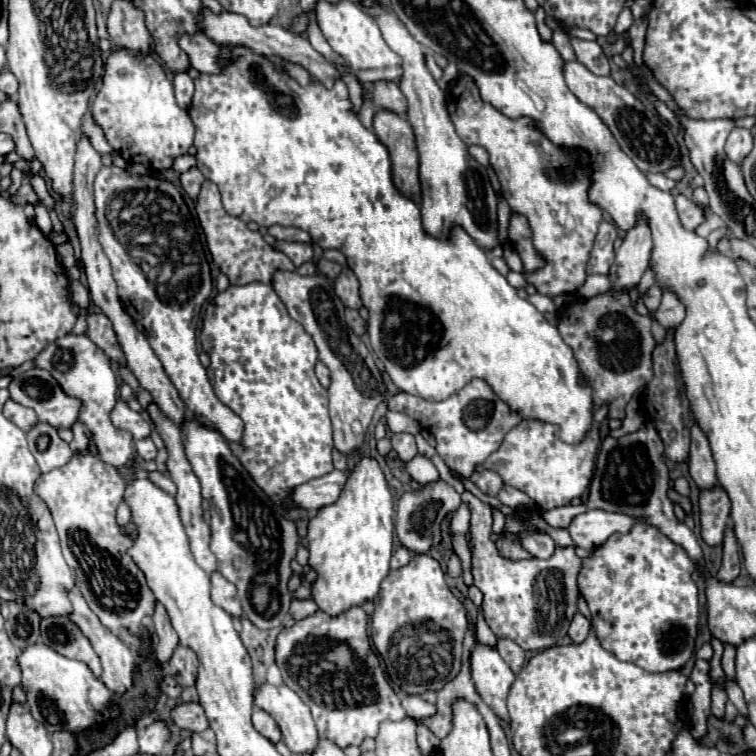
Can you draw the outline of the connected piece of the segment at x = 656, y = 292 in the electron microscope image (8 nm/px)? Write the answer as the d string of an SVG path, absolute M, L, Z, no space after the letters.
M653 285L653 287L647 291L647 295L645 295L645 305L647 305L649 311L655 311L655 309L659 307L659 303L661 303L661 293L663 293L663 289L661 289L659 285Z

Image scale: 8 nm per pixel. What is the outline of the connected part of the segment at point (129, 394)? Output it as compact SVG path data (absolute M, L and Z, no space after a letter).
M123 381L121 387L119 387L119 395L121 395L121 397L123 397L135 411L141 411L141 405L137 403L137 399L135 399L135 395L133 395L133 389L131 389L125 381Z

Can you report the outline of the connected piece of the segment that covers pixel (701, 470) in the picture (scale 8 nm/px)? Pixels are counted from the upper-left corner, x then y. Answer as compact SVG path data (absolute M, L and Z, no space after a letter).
M695 423L691 427L691 455L689 455L689 473L699 489L709 489L717 485L715 461L709 449L709 441L701 427Z

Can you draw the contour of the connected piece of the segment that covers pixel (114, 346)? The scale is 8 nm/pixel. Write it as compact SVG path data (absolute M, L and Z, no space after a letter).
M91 313L87 317L89 329L87 329L87 337L105 351L105 355L109 355L109 359L117 365L117 367L127 367L125 363L125 353L121 351L121 345L117 343L117 335L113 331L111 321L103 315L103 313Z

